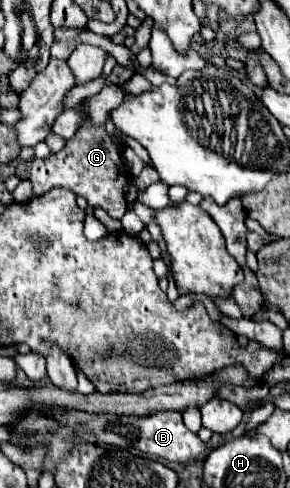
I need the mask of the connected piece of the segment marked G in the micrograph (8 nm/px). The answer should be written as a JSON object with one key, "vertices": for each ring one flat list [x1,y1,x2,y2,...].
{"vertices":[[85,119,75,137,69,139,59,153,51,153,45,159,33,159,29,181,33,187,33,197,45,195,53,187,69,187,75,195,85,197,93,209,101,207,113,219,121,219,127,211,123,191,131,185,131,175,123,163,123,145,117,143,117,139,109,135,103,125,95,125,91,119]]}

